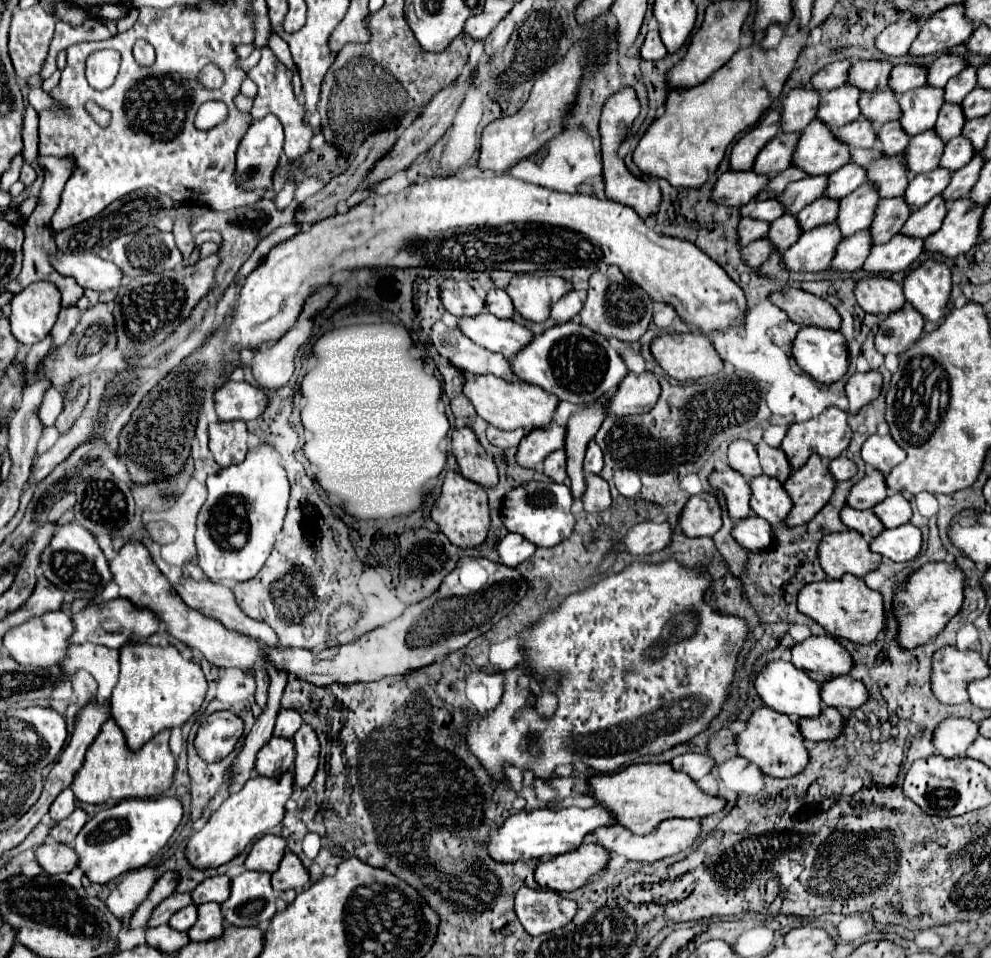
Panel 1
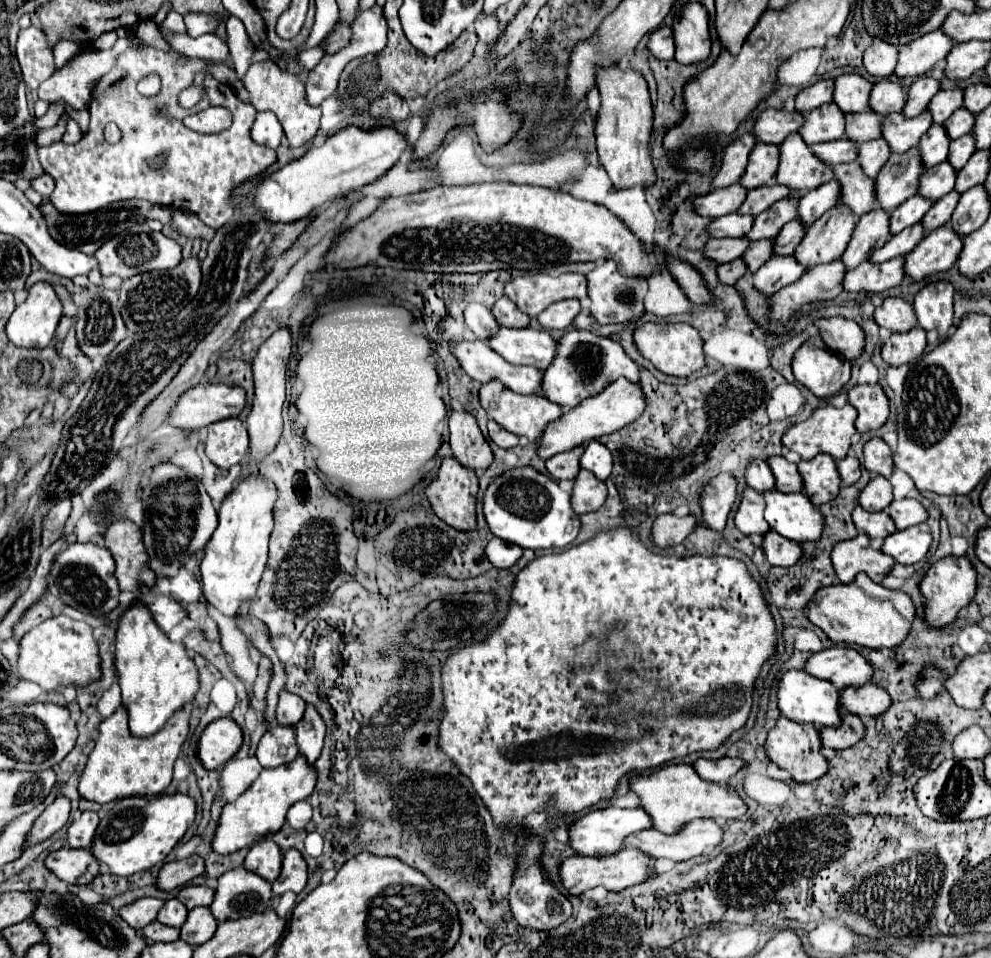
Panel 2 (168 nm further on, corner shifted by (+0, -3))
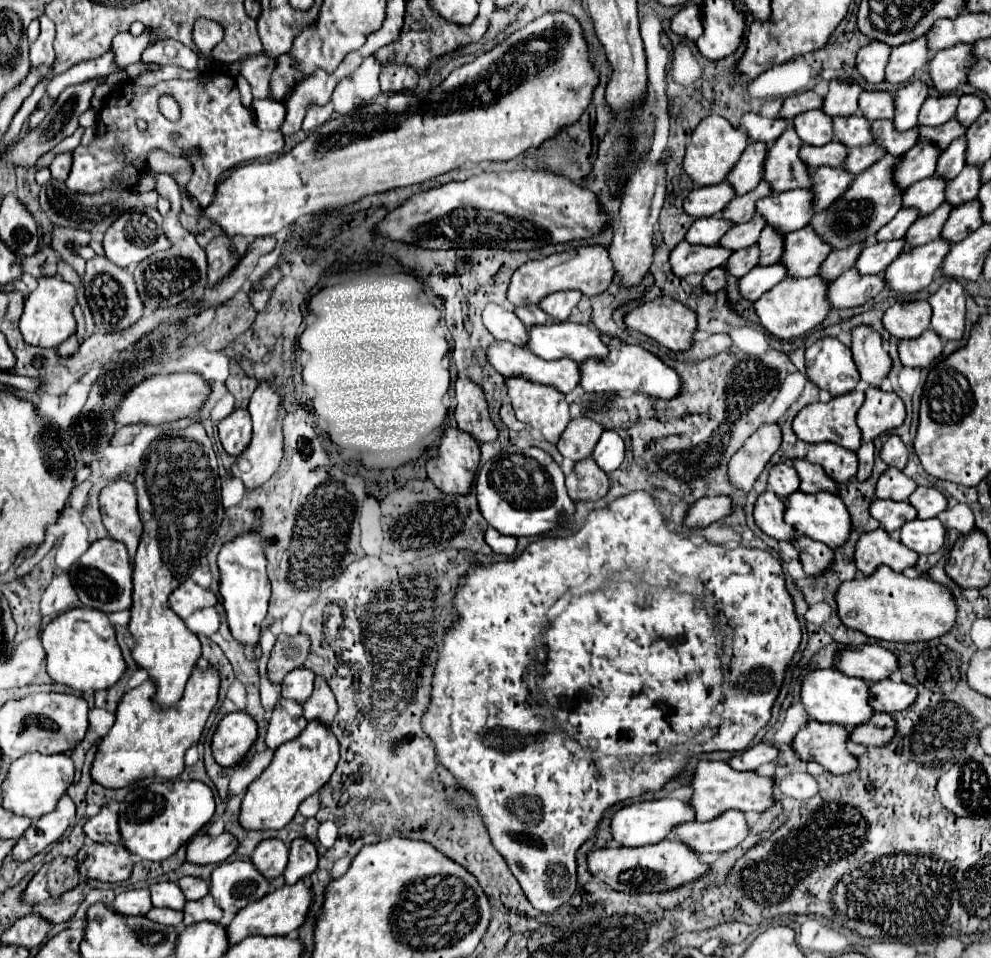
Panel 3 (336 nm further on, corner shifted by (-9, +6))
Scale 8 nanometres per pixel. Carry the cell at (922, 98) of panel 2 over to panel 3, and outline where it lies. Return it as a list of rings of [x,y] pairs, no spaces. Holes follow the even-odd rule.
[[[912,80],[904,88],[896,92],[896,116],[894,124],[898,130],[908,130],[916,126],[918,110],[922,102],[928,98],[928,86],[922,80]]]

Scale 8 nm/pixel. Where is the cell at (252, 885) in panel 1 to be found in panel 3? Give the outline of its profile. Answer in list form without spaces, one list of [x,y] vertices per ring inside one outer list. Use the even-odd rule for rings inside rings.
[[[250,860],[222,862],[210,878],[210,894],[224,910],[222,924],[228,924],[240,908],[264,898],[268,888],[268,880],[254,868]]]

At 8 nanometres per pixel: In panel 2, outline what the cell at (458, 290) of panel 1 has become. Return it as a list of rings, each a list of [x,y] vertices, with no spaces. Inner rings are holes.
[[[471,303],[465,309],[465,325],[483,341],[487,341],[493,333],[499,331],[499,323],[491,315],[491,311],[485,305]]]

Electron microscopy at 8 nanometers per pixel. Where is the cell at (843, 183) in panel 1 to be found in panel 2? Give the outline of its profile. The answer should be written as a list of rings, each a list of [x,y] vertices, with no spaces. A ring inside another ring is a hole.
[[[833,179],[799,197],[797,219],[807,227],[809,223],[817,221],[825,211],[829,211],[837,203],[839,203],[839,187],[837,187],[837,181]]]

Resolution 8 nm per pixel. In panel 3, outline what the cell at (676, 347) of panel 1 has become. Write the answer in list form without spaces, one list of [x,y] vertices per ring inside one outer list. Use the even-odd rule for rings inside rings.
[[[660,296],[656,300],[640,304],[632,312],[628,312],[624,316],[624,324],[628,326],[628,330],[636,330],[636,332],[656,340],[660,346],[664,346],[664,348],[668,348],[672,352],[686,352],[694,344],[692,336],[696,332],[698,318],[696,318],[694,310],[690,310],[688,306],[682,306],[682,302],[678,302],[674,298],[668,298],[668,296]]]

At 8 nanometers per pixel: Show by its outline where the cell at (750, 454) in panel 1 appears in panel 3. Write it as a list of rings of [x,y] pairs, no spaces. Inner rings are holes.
[[[778,464],[770,468],[770,476],[768,476],[768,486],[772,488],[772,492],[780,498],[786,498],[788,494],[798,490],[798,474],[792,466],[788,464]]]

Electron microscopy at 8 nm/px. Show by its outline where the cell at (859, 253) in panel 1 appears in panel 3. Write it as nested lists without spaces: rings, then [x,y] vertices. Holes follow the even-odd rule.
[[[820,274],[810,276],[810,278],[790,278],[788,276],[778,286],[774,286],[766,294],[762,294],[762,298],[758,298],[754,302],[754,308],[760,316],[762,326],[772,336],[776,336],[780,340],[796,338],[796,336],[802,336],[804,332],[808,332],[810,328],[818,326],[830,312],[830,304],[826,302],[828,288],[830,288],[830,282],[824,282],[824,278]]]

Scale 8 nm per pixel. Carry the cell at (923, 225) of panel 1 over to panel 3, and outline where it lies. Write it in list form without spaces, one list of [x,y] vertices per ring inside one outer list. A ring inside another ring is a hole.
[[[904,238],[890,240],[890,242],[874,242],[862,250],[856,268],[860,270],[860,274],[878,274],[886,270],[886,266],[890,266],[894,258],[898,258],[904,244],[906,244]]]

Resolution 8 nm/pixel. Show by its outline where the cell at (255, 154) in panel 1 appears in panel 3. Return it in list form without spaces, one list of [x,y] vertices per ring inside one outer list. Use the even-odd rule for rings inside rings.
[[[254,100],[252,112],[254,112],[254,120],[260,130],[278,132],[282,128],[284,118],[286,118],[284,104],[276,102],[276,100]]]

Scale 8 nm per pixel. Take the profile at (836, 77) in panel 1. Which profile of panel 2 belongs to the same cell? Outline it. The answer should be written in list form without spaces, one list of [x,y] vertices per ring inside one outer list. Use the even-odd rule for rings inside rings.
[[[821,79],[815,85],[805,87],[797,97],[795,97],[795,111],[797,113],[807,113],[811,109],[821,107],[823,103],[833,101],[833,79]]]

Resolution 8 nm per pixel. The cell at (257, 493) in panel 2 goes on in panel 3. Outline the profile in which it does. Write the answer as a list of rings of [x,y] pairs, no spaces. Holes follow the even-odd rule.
[[[256,530],[236,536],[232,542],[224,544],[218,554],[220,568],[220,596],[226,608],[228,626],[232,636],[242,644],[258,644],[260,626],[266,618],[268,598],[270,598],[270,580],[266,574],[266,554],[262,546],[262,538]]]

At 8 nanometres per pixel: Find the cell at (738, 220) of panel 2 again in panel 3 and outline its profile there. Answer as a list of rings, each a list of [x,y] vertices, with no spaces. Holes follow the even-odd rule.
[[[714,216],[714,218],[698,218],[688,234],[686,240],[690,244],[704,244],[704,246],[714,246],[720,242],[720,238],[726,234],[726,230],[730,230],[730,226],[734,226],[732,222],[726,222],[726,218],[722,216]]]

